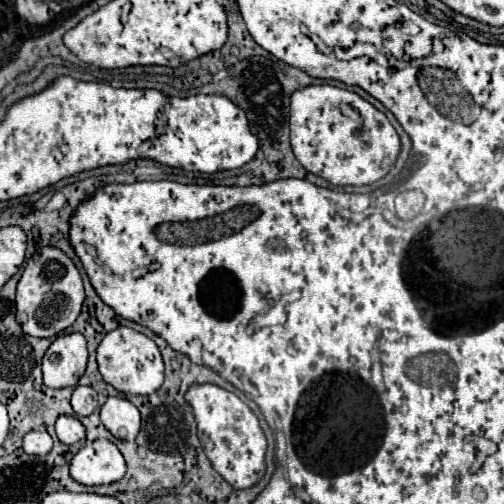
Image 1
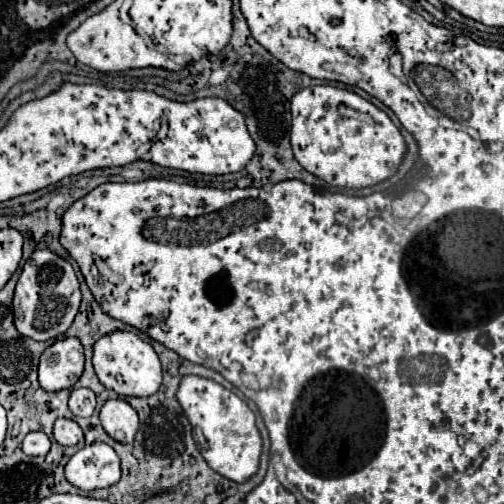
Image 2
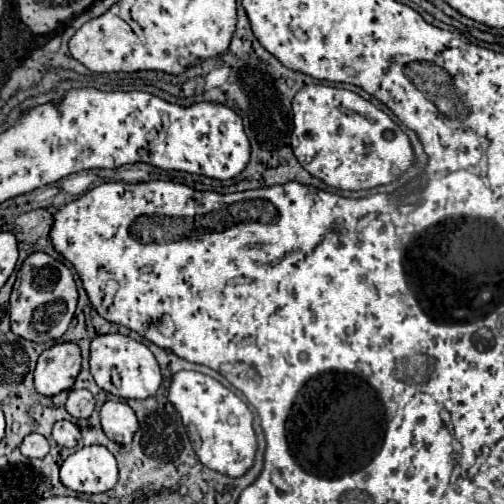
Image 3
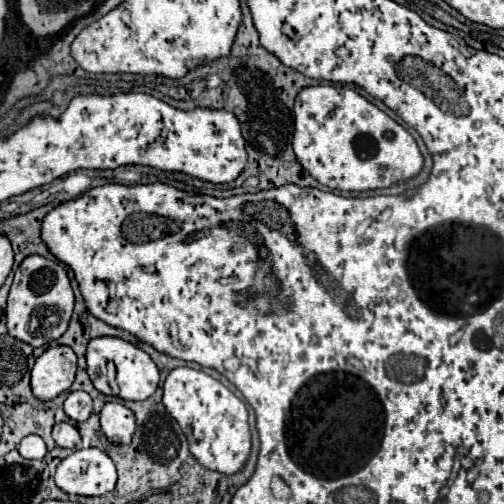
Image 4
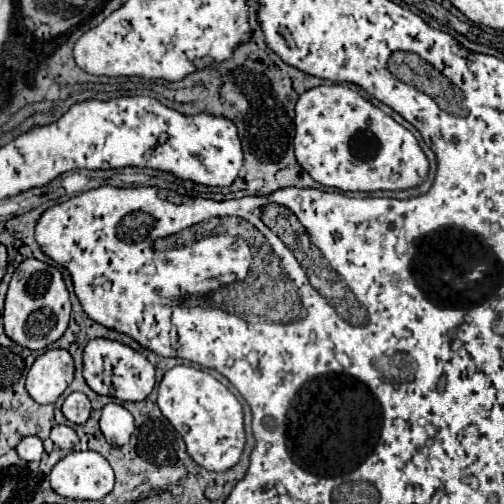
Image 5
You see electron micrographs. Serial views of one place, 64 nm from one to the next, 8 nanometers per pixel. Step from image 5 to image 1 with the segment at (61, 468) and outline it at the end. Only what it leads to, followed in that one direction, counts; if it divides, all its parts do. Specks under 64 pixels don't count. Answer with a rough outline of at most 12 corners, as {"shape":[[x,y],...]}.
{"shape":[[110,440],[88,442],[70,474],[86,486],[124,478],[126,460]]}

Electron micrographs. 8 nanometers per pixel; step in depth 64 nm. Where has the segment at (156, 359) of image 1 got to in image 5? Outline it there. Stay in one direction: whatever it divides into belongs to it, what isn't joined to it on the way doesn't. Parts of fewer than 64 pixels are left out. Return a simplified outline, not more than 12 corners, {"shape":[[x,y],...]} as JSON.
{"shape":[[96,338],[84,378],[96,394],[140,402],[156,386],[142,352]]}

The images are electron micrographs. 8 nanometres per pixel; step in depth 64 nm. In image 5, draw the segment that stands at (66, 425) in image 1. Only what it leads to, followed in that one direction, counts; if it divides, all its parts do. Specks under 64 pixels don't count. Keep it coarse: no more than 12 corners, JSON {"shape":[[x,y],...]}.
{"shape":[[66,424],[54,426],[52,442],[64,450],[78,446],[78,434]]}

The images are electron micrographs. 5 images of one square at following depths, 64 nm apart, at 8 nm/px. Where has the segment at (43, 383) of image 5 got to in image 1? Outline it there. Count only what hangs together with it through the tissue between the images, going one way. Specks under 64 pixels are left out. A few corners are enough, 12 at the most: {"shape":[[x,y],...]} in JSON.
{"shape":[[60,334],[42,358],[44,384],[76,386],[88,364],[84,334]]}

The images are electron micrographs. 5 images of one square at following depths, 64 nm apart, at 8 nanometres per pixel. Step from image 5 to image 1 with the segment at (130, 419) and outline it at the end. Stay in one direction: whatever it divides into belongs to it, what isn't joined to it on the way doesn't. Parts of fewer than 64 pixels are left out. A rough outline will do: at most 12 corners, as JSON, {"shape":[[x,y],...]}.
{"shape":[[108,396],[100,420],[120,440],[134,440],[142,422],[138,408]]}

